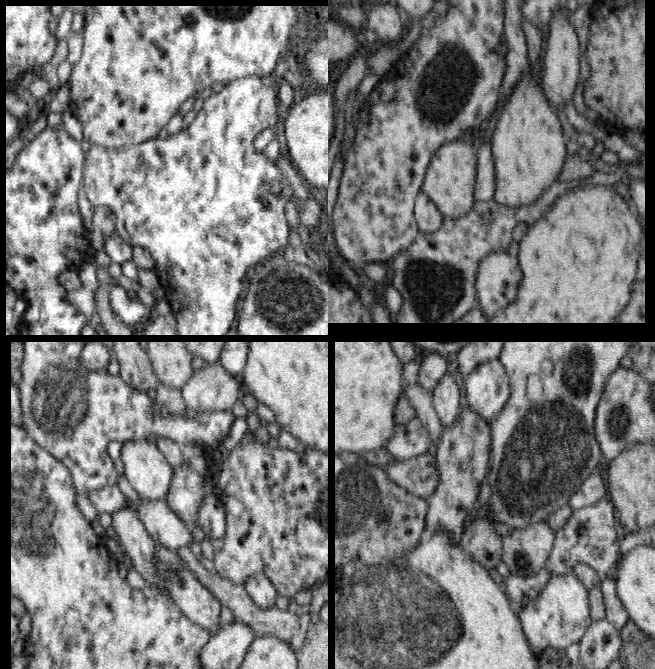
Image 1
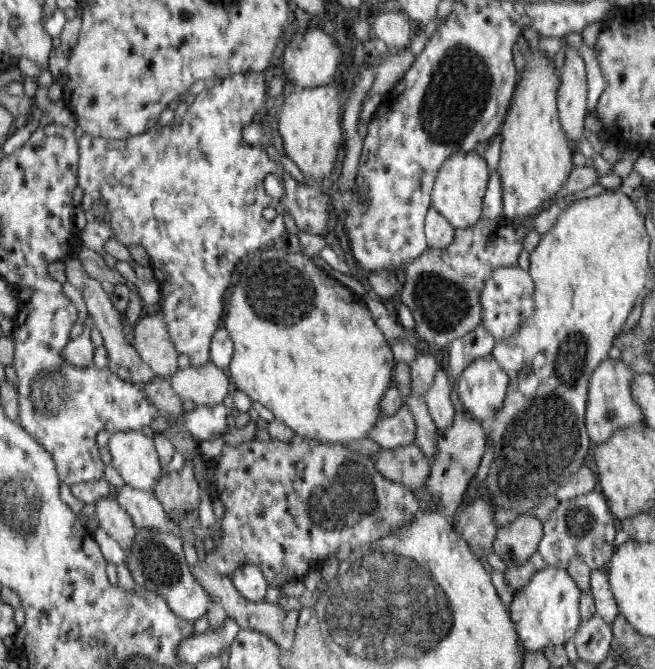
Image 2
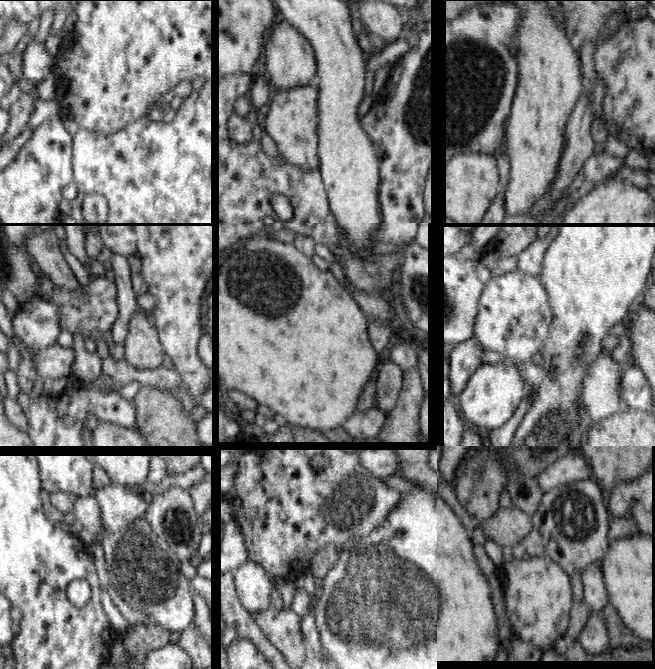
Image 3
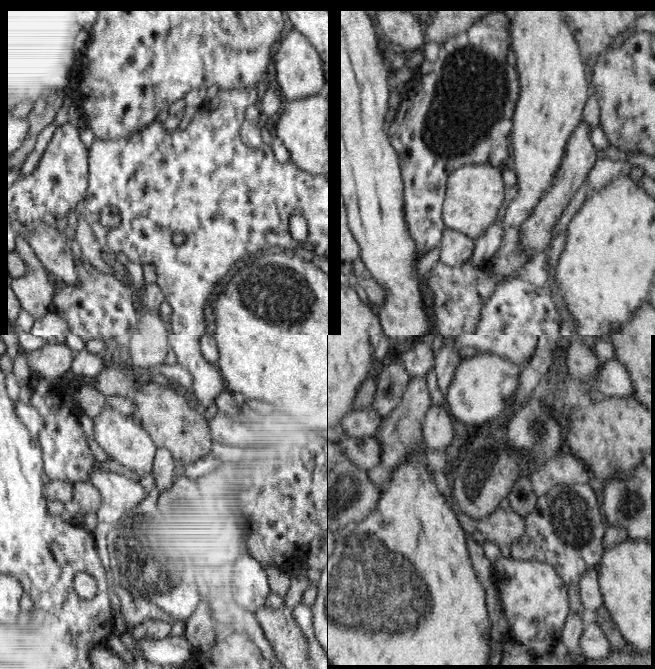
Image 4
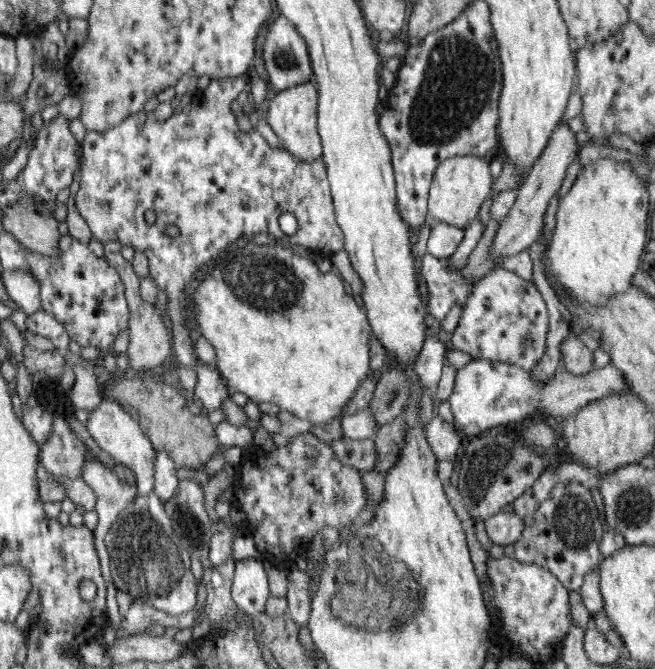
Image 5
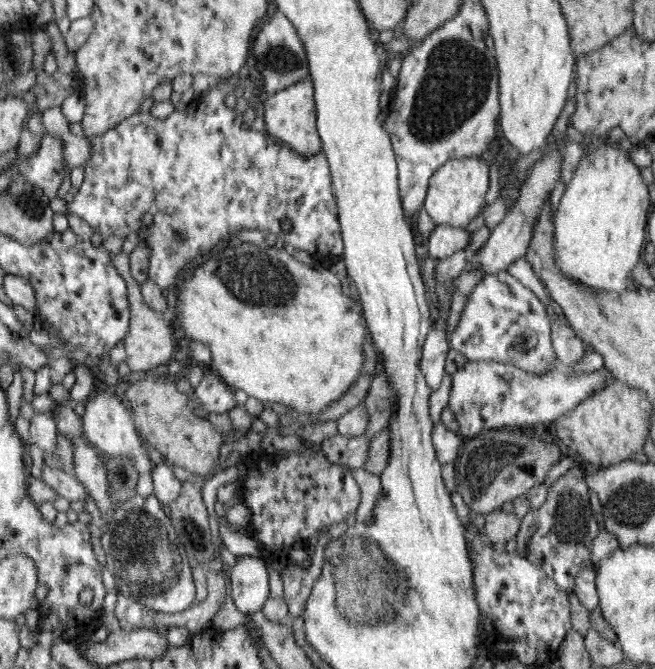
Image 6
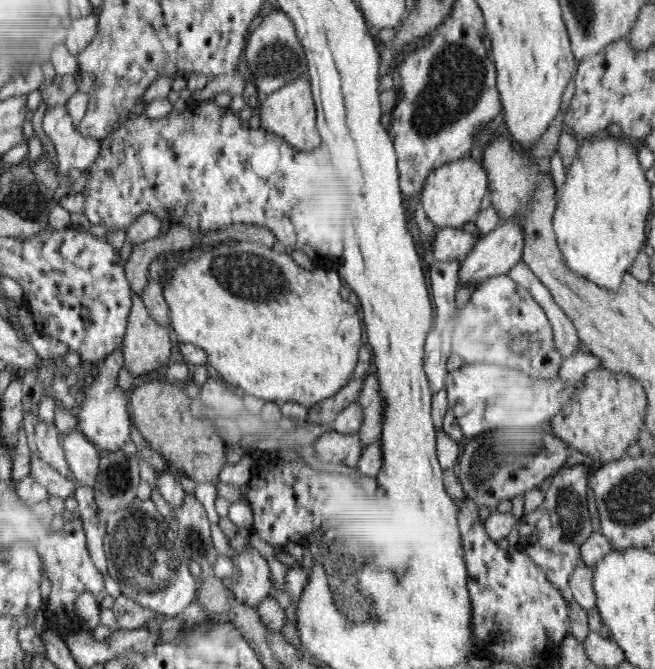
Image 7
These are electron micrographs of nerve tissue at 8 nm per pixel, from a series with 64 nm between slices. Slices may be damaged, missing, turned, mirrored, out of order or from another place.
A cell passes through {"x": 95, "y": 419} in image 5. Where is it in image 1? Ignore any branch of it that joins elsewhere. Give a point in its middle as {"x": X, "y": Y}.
{"x": 144, "y": 465}

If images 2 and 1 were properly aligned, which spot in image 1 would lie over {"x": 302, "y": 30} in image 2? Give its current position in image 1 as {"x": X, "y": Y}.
{"x": 308, "y": 36}

